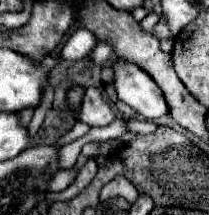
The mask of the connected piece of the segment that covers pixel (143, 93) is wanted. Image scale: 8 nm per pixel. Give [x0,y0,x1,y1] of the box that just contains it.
[113,58,169,120]

